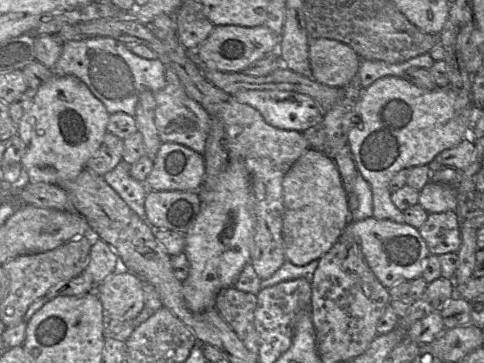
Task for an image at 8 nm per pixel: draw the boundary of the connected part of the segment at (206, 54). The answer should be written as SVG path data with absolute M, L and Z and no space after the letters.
M218 25L195 50L195 58L206 68L221 72L242 72L256 60L270 55L278 48L279 35L266 26L244 27L239 25Z

